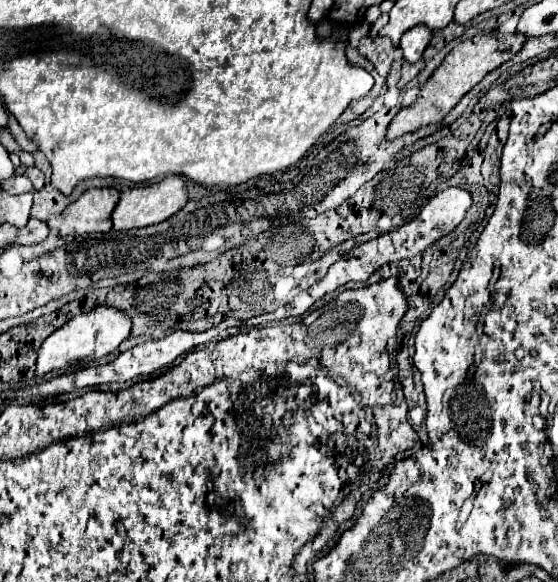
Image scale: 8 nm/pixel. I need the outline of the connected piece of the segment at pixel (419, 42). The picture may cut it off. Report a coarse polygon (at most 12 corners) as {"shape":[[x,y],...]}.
{"shape":[[422,24],[400,38],[404,60],[418,62],[432,32]]}

